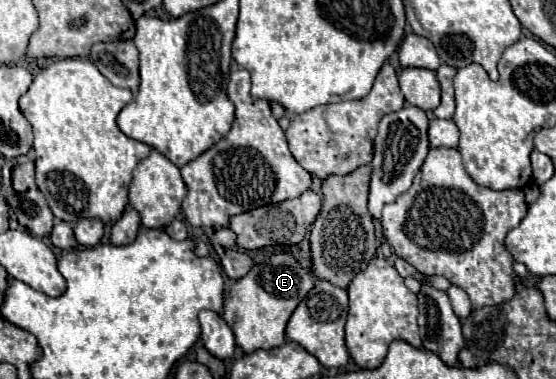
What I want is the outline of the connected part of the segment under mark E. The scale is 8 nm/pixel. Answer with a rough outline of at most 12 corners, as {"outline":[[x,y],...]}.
{"outline":[[281,252],[223,306],[243,352],[277,348],[313,272]]}

